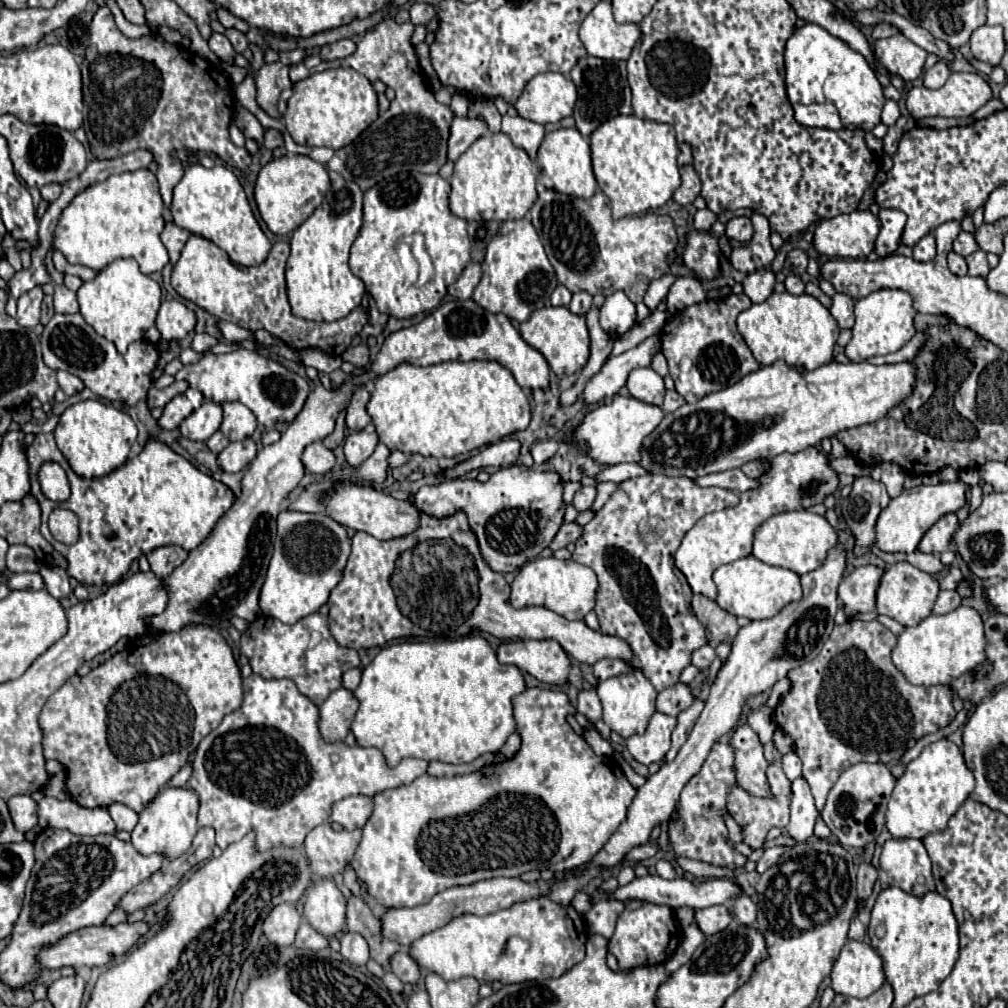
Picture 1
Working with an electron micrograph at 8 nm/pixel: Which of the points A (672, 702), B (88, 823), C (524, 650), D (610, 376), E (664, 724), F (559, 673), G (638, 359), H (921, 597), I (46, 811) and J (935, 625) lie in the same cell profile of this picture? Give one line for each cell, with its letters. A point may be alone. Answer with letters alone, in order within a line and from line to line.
A
B I
C F
D G
E
H
J

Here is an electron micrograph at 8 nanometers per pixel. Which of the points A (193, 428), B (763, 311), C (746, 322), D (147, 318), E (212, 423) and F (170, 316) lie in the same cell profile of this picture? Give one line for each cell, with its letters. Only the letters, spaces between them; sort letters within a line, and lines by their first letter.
A E
B C
D
F

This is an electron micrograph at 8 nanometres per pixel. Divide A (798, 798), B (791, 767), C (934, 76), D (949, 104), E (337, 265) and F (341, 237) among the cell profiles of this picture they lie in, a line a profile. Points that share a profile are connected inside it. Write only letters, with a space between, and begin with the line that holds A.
A
B
C
D
E F

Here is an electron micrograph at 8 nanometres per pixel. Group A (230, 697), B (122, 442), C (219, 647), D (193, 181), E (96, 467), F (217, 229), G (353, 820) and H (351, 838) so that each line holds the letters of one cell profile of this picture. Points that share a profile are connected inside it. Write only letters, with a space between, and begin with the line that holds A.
A C
B E
D F
G
H

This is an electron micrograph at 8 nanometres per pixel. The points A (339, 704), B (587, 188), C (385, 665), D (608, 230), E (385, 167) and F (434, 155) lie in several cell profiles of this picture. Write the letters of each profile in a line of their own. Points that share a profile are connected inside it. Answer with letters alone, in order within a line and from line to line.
A
B
C
D
E F

